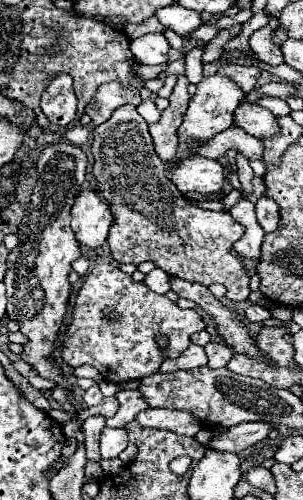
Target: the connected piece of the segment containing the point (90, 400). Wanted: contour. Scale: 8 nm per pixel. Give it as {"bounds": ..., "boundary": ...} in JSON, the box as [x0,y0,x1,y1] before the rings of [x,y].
{"bounds":[83,384,103,406],"boundary":[[[93,384],[91,388],[87,388],[85,394],[83,394],[83,400],[85,400],[87,406],[97,406],[101,402],[101,398],[103,398],[103,394],[101,394],[101,390],[99,390],[97,384]]]}

